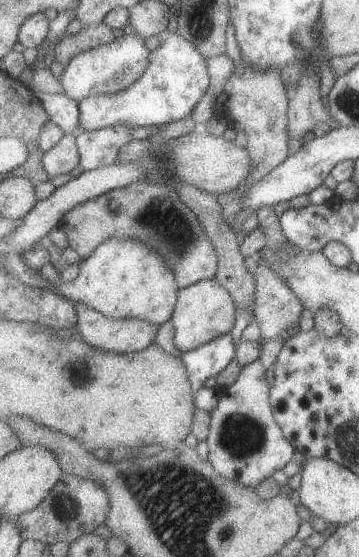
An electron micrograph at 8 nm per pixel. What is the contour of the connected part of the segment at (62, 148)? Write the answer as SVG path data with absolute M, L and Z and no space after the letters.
M68 134L51 152L44 154L44 164L50 179L70 174L77 166L82 166L78 138L75 134Z

